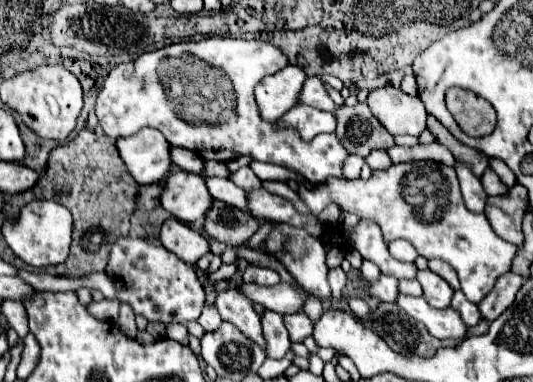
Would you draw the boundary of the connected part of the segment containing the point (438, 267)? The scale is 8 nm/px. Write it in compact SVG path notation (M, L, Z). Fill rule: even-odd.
M430 260L430 262L428 262L428 268L430 268L432 272L436 272L436 274L440 274L440 276L454 288L454 291L460 289L460 282L456 270L454 270L448 262L442 262L442 260Z

